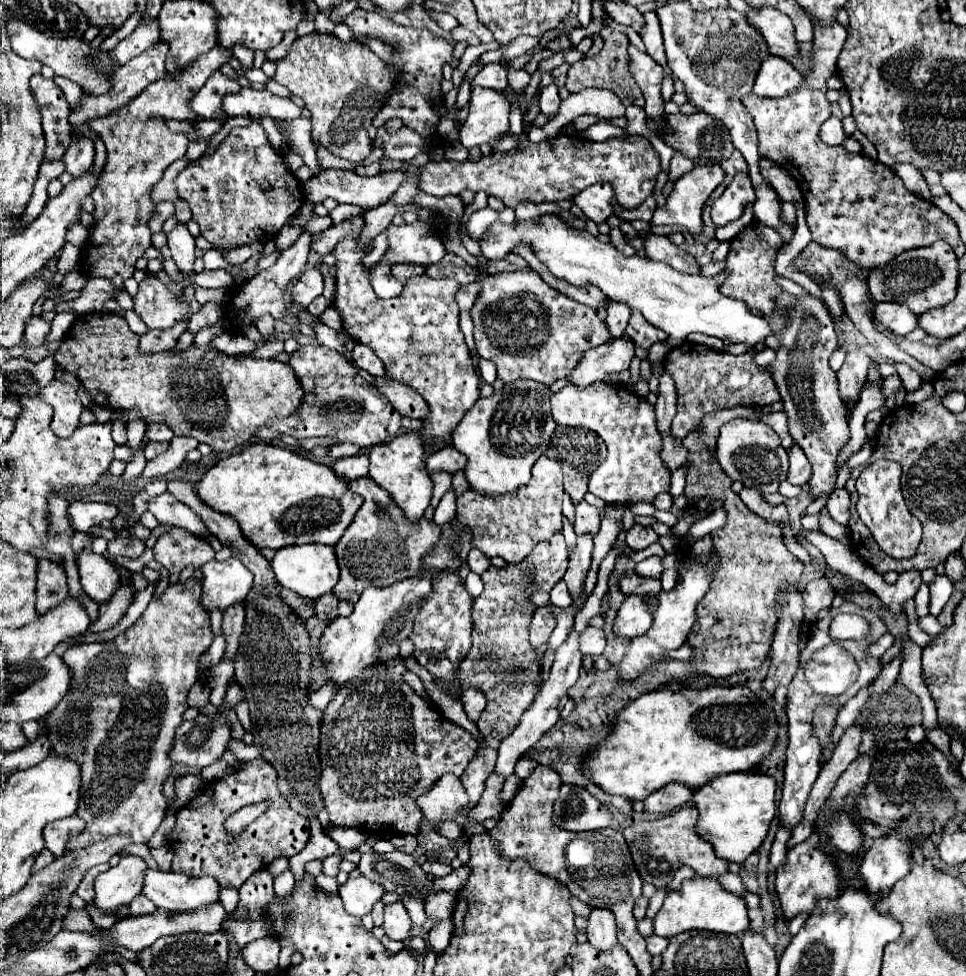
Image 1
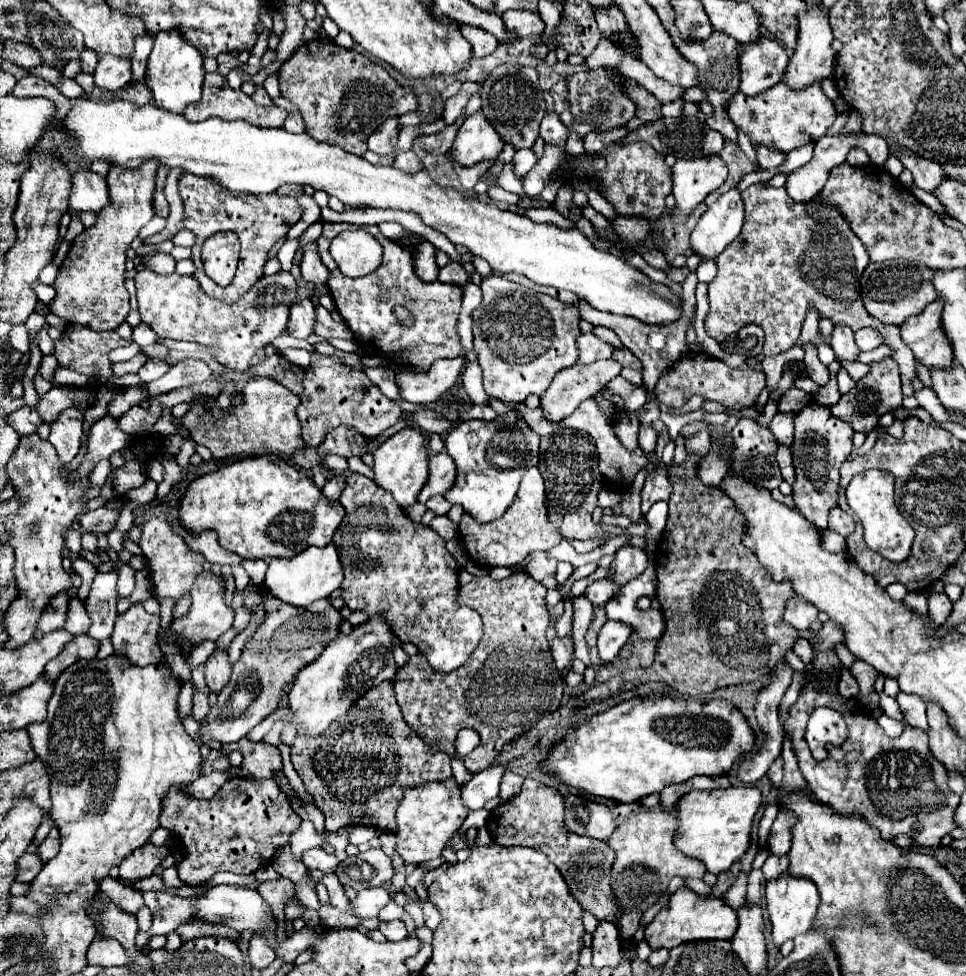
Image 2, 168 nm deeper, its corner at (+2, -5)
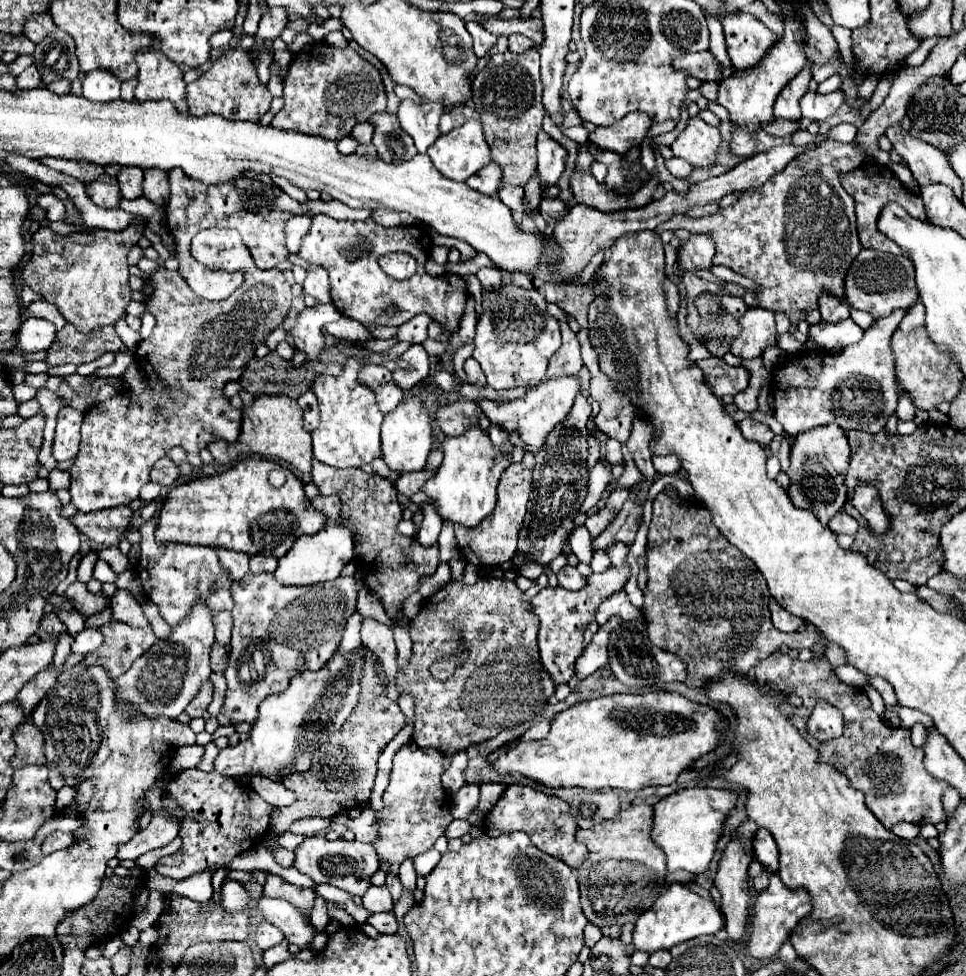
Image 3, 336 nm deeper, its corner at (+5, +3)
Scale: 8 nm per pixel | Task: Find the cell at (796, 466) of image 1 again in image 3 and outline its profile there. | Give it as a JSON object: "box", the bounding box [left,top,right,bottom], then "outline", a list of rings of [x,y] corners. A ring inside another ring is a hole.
{"box":[770,437,790,471],"outline":[[[774,437],[774,441],[770,443],[770,453],[780,459],[782,471],[790,467],[790,441],[786,437]]]}

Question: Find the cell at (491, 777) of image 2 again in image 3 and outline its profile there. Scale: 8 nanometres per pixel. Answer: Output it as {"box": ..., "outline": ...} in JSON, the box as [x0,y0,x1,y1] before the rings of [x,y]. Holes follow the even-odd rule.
{"box":[450,783,478,819],"outline":[[[466,783],[458,793],[456,797],[452,799],[452,805],[450,805],[450,813],[454,819],[468,819],[470,813],[476,809],[478,805],[478,785],[474,783]]]}

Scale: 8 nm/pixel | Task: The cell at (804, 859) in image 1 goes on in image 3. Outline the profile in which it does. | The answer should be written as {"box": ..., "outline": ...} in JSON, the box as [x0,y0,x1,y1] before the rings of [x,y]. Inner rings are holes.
{"box":[744,875,812,959],"outline":[[[778,875],[768,877],[768,887],[756,897],[756,903],[752,905],[752,931],[750,937],[744,943],[744,955],[750,955],[754,959],[770,959],[778,953],[784,941],[788,941],[792,929],[798,925],[798,921],[812,909],[810,895],[806,895],[804,889],[790,891],[784,887]]]}

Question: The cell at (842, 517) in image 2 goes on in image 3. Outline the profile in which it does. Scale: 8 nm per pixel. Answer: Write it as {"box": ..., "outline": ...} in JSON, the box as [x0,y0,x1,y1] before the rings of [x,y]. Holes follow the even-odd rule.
{"box":[828,511,858,535],"outline":[[[840,511],[832,517],[832,521],[828,523],[828,527],[838,535],[838,533],[846,533],[846,535],[856,535],[858,531],[858,521],[854,517],[850,517],[848,513]]]}

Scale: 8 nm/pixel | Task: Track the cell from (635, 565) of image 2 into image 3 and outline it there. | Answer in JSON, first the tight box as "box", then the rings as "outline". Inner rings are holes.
{"box":[530,569,628,685],"outline":[[[608,569],[604,573],[596,573],[588,577],[588,585],[578,591],[568,591],[562,587],[544,587],[532,601],[530,611],[538,617],[538,651],[540,651],[540,663],[546,667],[546,673],[550,679],[554,679],[554,685],[568,683],[574,675],[574,661],[584,649],[584,629],[588,623],[594,621],[598,605],[610,597],[612,593],[620,591],[628,581],[628,571],[616,571]]]}

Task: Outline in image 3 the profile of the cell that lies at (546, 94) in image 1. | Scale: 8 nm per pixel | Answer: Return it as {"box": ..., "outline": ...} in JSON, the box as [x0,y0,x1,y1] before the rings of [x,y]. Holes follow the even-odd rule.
{"box":[538,131,568,191],"outline":[[[540,131],[538,133],[538,179],[542,191],[556,185],[556,181],[564,171],[566,159],[568,159],[568,151],[562,145],[558,145],[550,135]]]}

